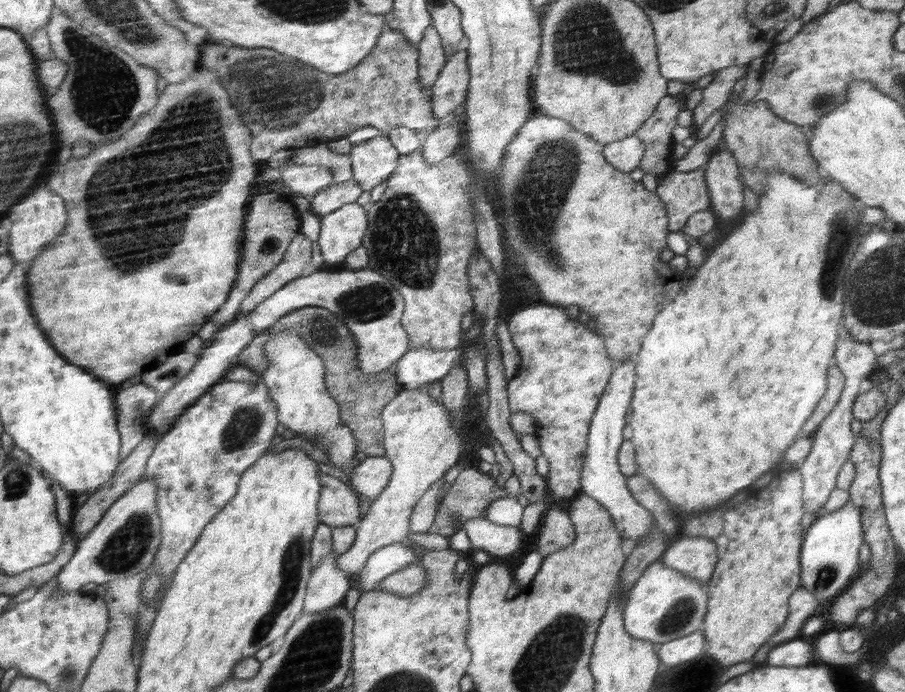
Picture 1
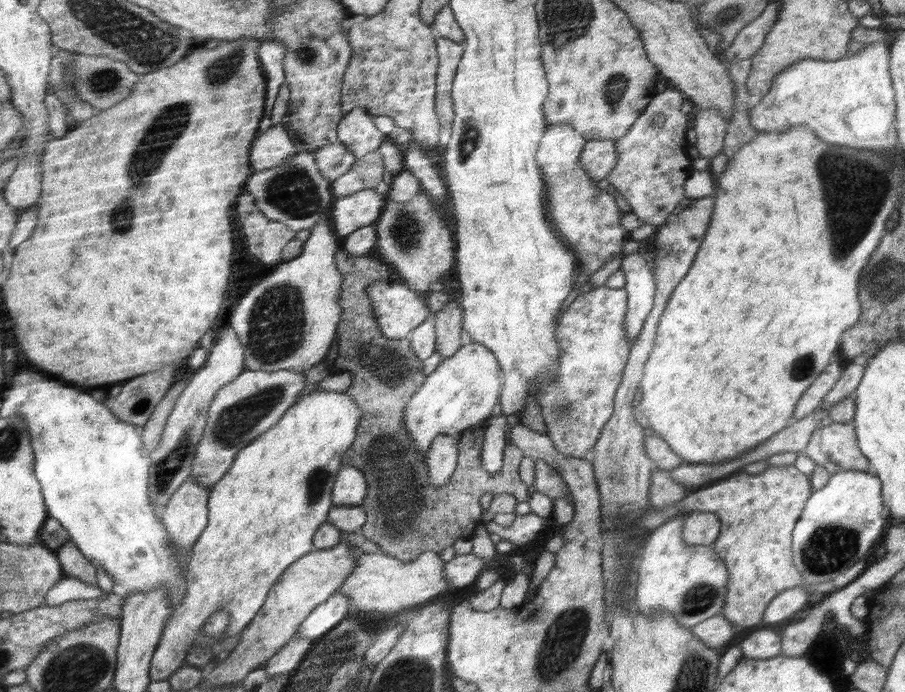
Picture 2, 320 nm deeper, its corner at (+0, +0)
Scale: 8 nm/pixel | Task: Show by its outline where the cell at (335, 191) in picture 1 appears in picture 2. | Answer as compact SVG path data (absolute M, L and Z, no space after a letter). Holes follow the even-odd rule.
M376 149L374 152L362 155L355 163L336 180L331 182L334 199L350 196L364 189L374 189L382 181L385 162Z

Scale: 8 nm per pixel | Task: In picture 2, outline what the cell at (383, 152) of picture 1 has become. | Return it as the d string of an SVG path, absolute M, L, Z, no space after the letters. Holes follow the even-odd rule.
M356 107L343 115L338 141L344 143L356 158L374 152L384 140L386 135L376 128L373 116L362 107Z

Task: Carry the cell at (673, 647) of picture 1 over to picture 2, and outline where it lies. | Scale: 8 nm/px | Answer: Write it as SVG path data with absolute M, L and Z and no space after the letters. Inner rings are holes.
M721 614L707 618L691 627L695 634L706 646L724 650L734 636L735 626Z

